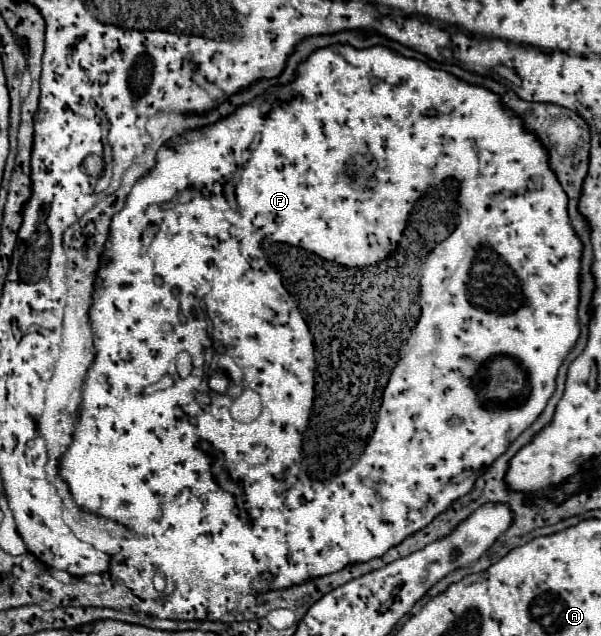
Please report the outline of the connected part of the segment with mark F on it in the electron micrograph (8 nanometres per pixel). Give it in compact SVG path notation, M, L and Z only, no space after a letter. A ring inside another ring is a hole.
M325 47L301 63L297 75L287 87L269 89L269 95L265 93L253 103L239 107L219 123L177 137L173 147L161 147L155 167L135 183L125 207L113 217L111 237L105 245L89 311L97 357L83 385L81 419L73 443L61 457L59 475L67 481L79 507L123 523L147 541L145 547L133 553L135 559L115 559L111 563L115 575L123 577L127 585L129 577L153 577L159 567L165 577L211 579L211 583L233 591L265 593L335 573L349 563L381 557L389 547L429 525L455 499L469 493L479 473L539 417L555 391L559 365L579 337L577 277L583 247L567 217L567 195L547 165L547 151L523 129L521 119L501 107L495 93L467 85L445 71L431 69L423 61L401 57L387 47ZM209 321L213 325L215 347L223 347L243 371L241 383L233 385L229 395L223 397L211 393L207 385L201 387L209 371L203 357L197 371L201 379L193 377L193 373L187 379L179 379L175 371L179 351L187 351L193 357L193 325L207 327ZM495 353L515 357L525 369L531 387L525 401L507 407L489 407L477 399L475 375ZM163 375L171 375L175 385L145 395L143 389L157 383ZM243 389L255 389L261 395L263 411L255 421L235 425L235 419L229 415L229 405ZM215 453L225 457L231 479L243 483L243 509L231 491L219 487L211 471L215 459L209 455Z

